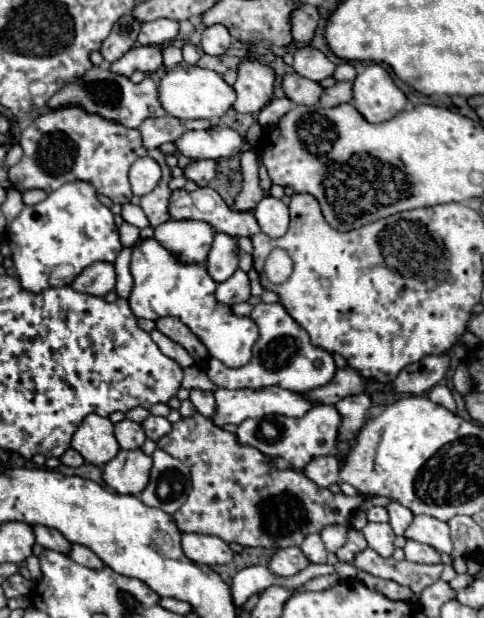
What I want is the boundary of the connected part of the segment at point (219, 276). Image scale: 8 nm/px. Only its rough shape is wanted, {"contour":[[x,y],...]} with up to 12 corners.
{"contour":[[217,233],[207,257],[207,273],[221,283],[239,269],[233,237]]}

